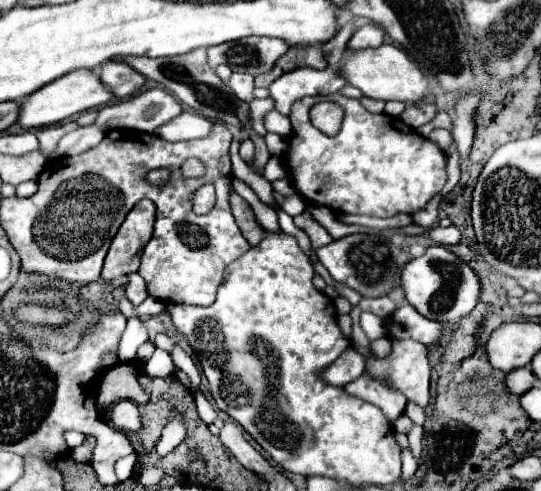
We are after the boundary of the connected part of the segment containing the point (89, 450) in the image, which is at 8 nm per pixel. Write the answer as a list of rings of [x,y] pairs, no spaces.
[[[87,437],[87,439],[83,441],[83,445],[79,445],[79,447],[75,447],[75,449],[71,451],[71,457],[73,457],[75,461],[89,463],[89,461],[91,461],[91,455],[93,455],[93,447],[95,447],[95,439],[93,439],[93,437]]]

